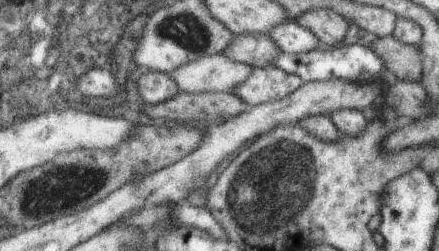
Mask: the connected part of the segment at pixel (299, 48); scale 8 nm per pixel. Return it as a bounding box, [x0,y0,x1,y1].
[268,20,322,54]

